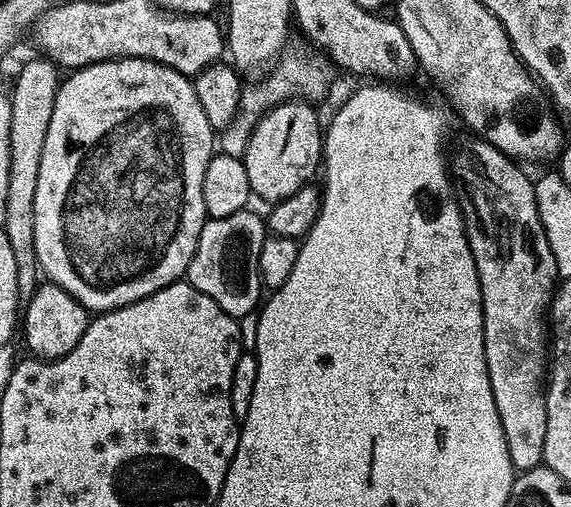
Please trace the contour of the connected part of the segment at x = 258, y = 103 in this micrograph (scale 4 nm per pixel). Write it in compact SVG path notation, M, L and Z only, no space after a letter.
M290 50L282 54L281 58L273 65L268 76L252 85L246 86L241 93L241 109L233 118L233 124L219 135L219 147L226 155L244 156L245 147L249 144L249 134L253 132L253 127L258 118L270 111L280 103L287 103L291 99L298 98L302 101L318 101L325 95L325 90L329 87L333 75L331 64L324 54L300 55L299 52Z

